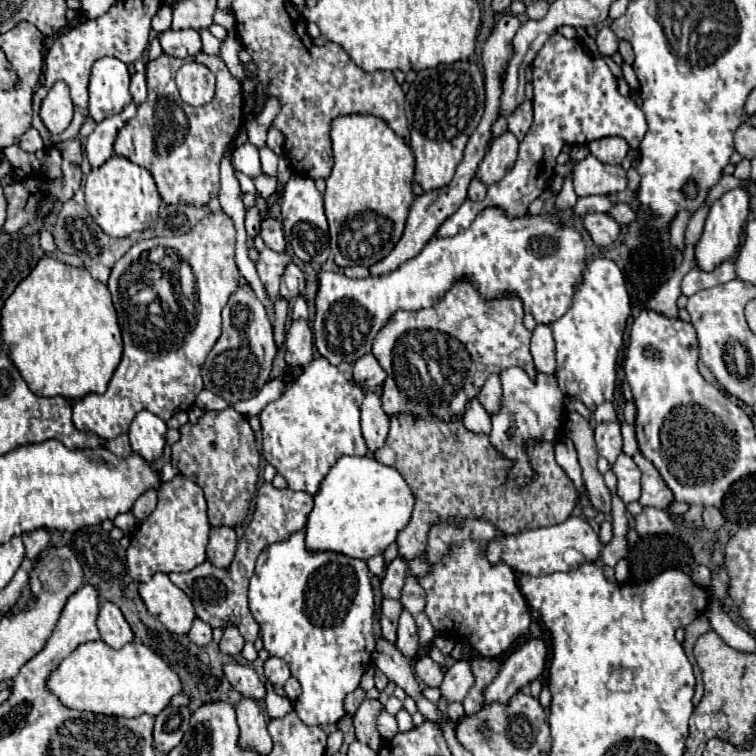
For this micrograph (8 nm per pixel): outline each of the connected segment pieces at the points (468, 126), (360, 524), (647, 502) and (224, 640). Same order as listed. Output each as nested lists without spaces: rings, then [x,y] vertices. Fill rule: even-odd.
[[[460,60],[418,72],[406,94],[406,118],[412,136],[410,146],[416,158],[414,180],[424,192],[450,184],[466,142],[484,114],[484,100],[484,76],[474,62]]]
[[[342,456],[342,458],[338,458],[338,462],[330,468],[330,474],[326,474],[326,478],[322,480],[322,486],[318,486],[318,494],[314,494],[314,508],[312,508],[312,512],[308,514],[308,520],[306,520],[306,548],[308,548],[310,552],[338,552],[338,554],[346,554],[346,556],[350,556],[350,558],[368,560],[370,556],[384,552],[384,550],[396,540],[398,532],[404,530],[406,524],[410,522],[412,508],[414,508],[414,494],[412,494],[410,486],[406,484],[406,480],[400,476],[398,470],[380,464],[380,462],[374,460],[372,456]]]
[[[640,452],[634,456],[634,462],[642,470],[642,496],[638,502],[642,506],[654,506],[662,510],[668,508],[674,496],[670,488],[662,482],[662,476],[658,474],[658,470],[654,470],[654,466]]]
[[[226,626],[224,636],[220,638],[220,644],[218,644],[220,652],[228,654],[228,656],[236,656],[236,654],[240,654],[242,646],[244,646],[244,638],[240,636],[238,628],[236,626]]]

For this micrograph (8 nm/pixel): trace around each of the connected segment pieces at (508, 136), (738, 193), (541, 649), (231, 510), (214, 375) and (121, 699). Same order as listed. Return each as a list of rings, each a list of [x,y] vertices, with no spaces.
[[[504,132],[500,138],[496,138],[484,156],[484,160],[478,166],[476,178],[490,186],[498,180],[502,180],[512,168],[518,158],[518,140],[512,132]]]
[[[734,188],[734,190],[726,192],[718,202],[714,202],[710,206],[702,236],[694,246],[694,260],[700,270],[706,270],[706,272],[716,270],[724,260],[734,256],[734,252],[740,244],[740,236],[742,236],[746,218],[748,218],[748,192],[742,188]]]
[[[528,638],[522,646],[510,652],[500,674],[486,688],[486,704],[508,702],[522,686],[536,680],[546,666],[548,646],[542,638]]]
[[[226,408],[222,412],[204,412],[196,424],[180,426],[180,440],[172,446],[172,464],[204,490],[210,526],[234,528],[244,522],[260,474],[260,452],[246,418]]]
[[[248,284],[240,286],[222,310],[222,336],[218,338],[202,366],[204,386],[228,402],[250,400],[270,380],[274,356],[276,344],[270,318],[262,302],[256,298],[254,290]]]
[[[102,640],[80,644],[50,674],[46,686],[64,706],[72,710],[124,718],[134,718],[140,714],[156,716],[168,706],[172,696],[182,692],[180,678],[156,652],[144,644],[130,642],[124,648],[114,650]]]

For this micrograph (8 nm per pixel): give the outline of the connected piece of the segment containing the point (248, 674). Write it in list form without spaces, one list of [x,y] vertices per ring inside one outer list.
[[[226,664],[224,672],[226,672],[226,678],[230,680],[230,684],[234,686],[234,690],[238,690],[242,696],[254,698],[258,702],[264,700],[266,686],[258,678],[258,674],[254,672],[254,668],[242,666],[242,664]]]

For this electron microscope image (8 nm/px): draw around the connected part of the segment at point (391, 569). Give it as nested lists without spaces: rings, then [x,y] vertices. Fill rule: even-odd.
[[[398,556],[392,560],[392,564],[386,568],[386,574],[382,578],[382,594],[386,598],[396,598],[400,600],[400,590],[406,580],[406,562]]]

